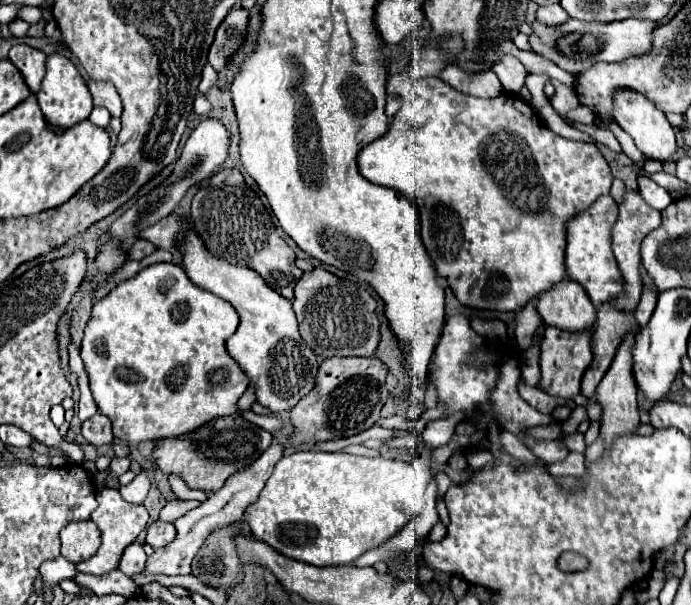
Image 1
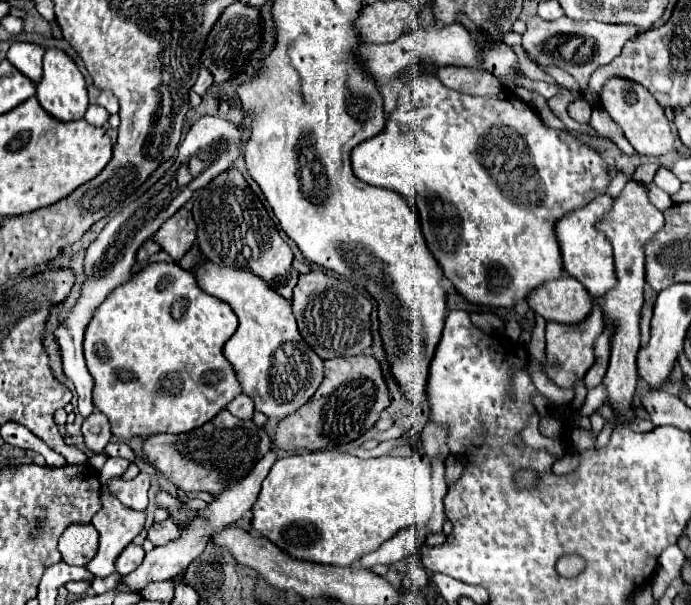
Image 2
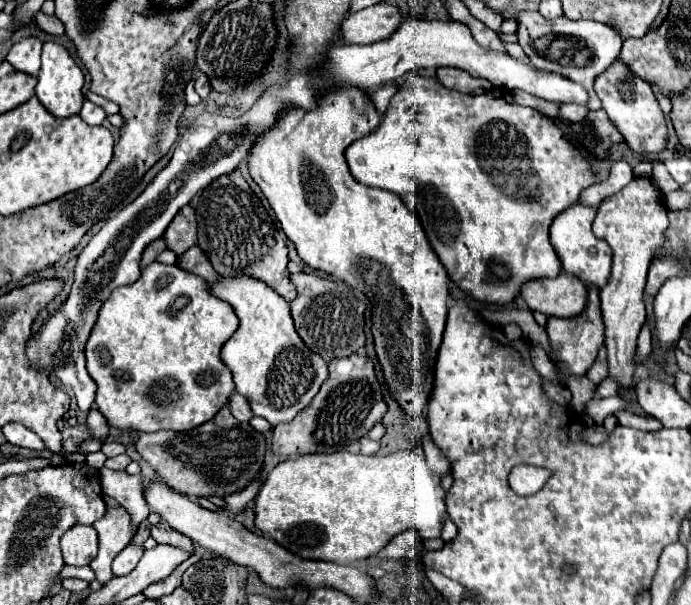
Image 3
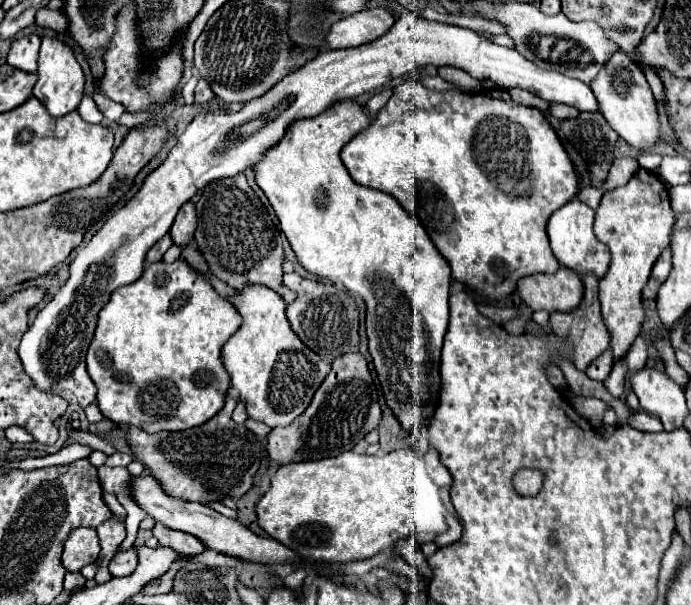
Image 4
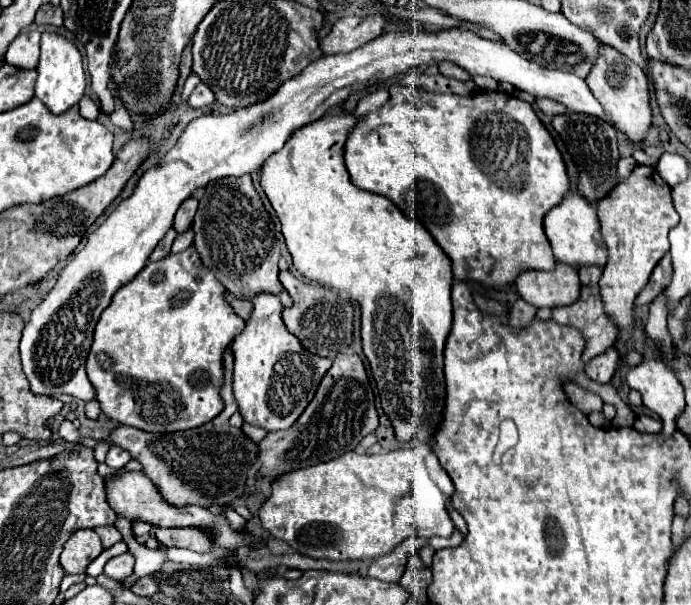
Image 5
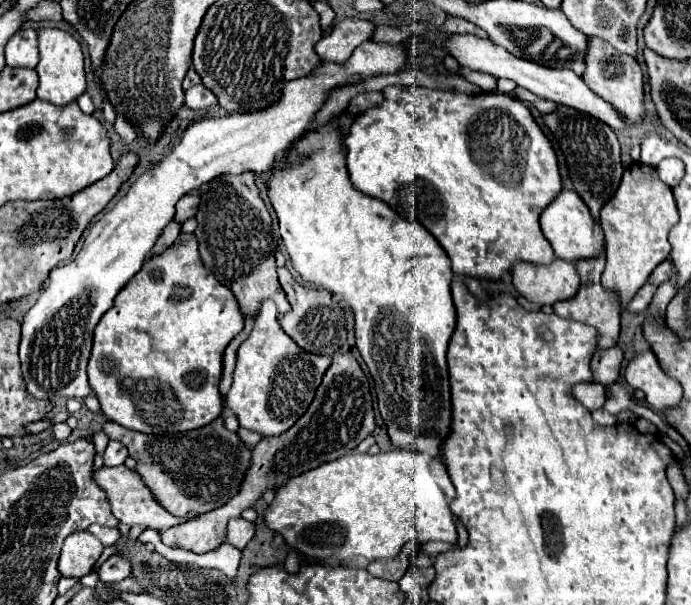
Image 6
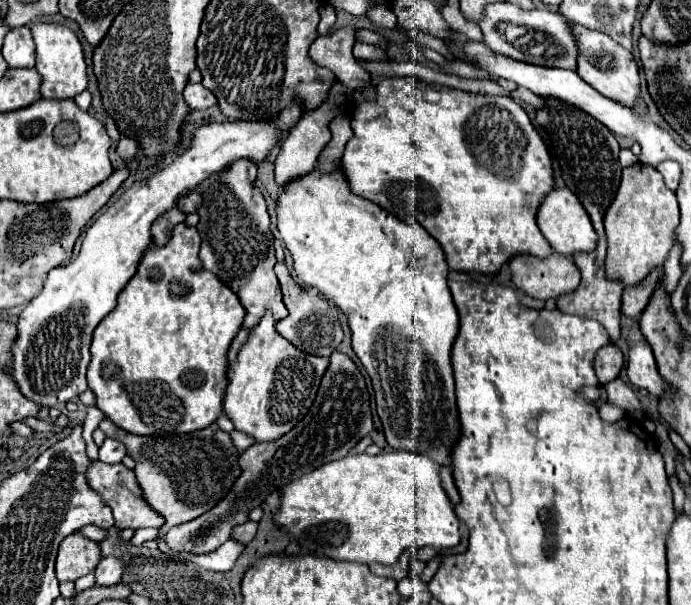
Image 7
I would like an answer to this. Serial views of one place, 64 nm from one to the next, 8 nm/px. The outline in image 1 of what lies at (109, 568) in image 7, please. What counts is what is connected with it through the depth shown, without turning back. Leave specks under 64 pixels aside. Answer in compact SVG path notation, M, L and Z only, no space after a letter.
M134 542L132 546L128 546L124 550L118 570L122 570L126 576L134 576L134 574L140 574L144 570L144 564L146 564L146 552L144 552L142 544Z

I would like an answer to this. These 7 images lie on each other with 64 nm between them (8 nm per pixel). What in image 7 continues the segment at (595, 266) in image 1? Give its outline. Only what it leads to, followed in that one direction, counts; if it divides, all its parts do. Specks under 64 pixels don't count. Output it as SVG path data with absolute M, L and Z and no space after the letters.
M552 188L552 192L548 192L548 196L544 196L544 200L540 202L536 220L544 238L556 252L572 256L574 252L592 252L596 248L598 236L590 224L590 216L588 212L584 212L580 200L572 192L568 192L568 188Z

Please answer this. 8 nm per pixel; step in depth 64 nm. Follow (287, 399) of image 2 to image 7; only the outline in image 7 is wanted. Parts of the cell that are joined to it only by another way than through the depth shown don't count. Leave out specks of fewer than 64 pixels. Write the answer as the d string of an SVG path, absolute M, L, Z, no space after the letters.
M266 312L260 324L252 330L248 344L244 344L230 366L224 414L232 420L236 430L252 436L256 442L272 442L290 432L290 428L308 414L326 368L328 358L312 356L294 348L276 332L272 314Z

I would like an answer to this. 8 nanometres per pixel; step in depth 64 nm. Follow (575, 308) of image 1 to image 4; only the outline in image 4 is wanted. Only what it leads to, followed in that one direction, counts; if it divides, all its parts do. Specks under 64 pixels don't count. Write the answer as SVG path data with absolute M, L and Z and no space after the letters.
M560 266L554 274L532 274L520 278L518 294L532 310L568 312L580 304L584 288L576 272Z

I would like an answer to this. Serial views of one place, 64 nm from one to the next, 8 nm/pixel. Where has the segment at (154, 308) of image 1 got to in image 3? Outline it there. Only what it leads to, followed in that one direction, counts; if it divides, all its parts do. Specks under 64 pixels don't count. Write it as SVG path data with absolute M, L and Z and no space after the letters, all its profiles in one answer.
M152 262L150 266L142 268L142 276L128 286L120 286L110 294L110 300L104 302L104 306L98 312L98 320L96 326L86 342L86 364L88 364L88 374L92 376L92 380L98 384L98 392L96 392L96 408L106 416L108 424L120 430L140 430L140 432L156 432L156 430L192 430L204 422L208 422L210 418L214 418L214 414L228 402L230 392L234 390L234 382L232 382L232 374L230 370L224 366L224 362L220 360L220 348L222 344L236 332L238 328L238 316L234 314L234 308L216 298L210 288L208 282L188 270L182 270L180 266L166 266L160 262Z

